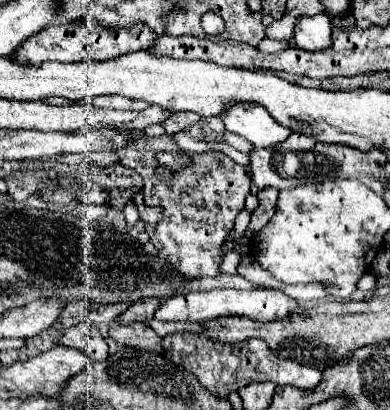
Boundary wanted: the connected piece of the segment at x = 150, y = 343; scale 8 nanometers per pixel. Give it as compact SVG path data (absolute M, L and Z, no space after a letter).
M117 321L111 325L109 335L121 345L147 351L147 353L155 353L155 355L163 355L163 347L161 347L163 337L159 337L151 327L139 327L139 323L121 325Z

